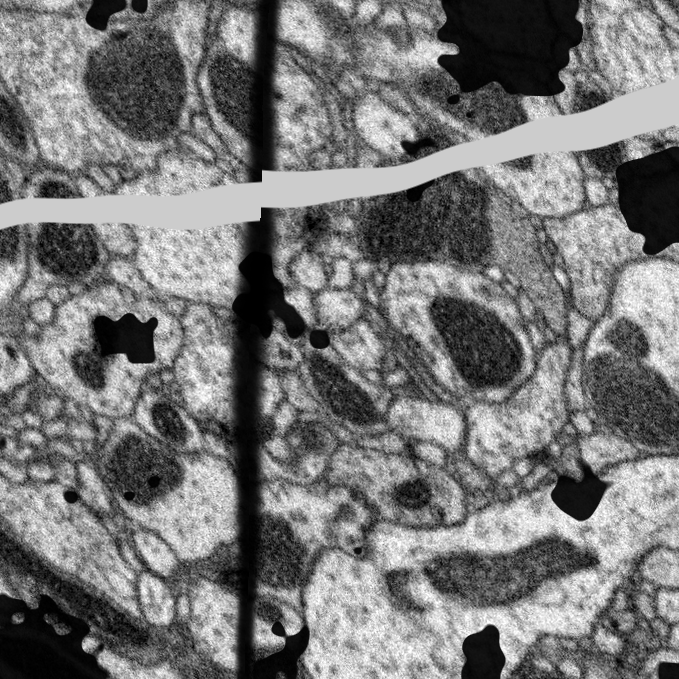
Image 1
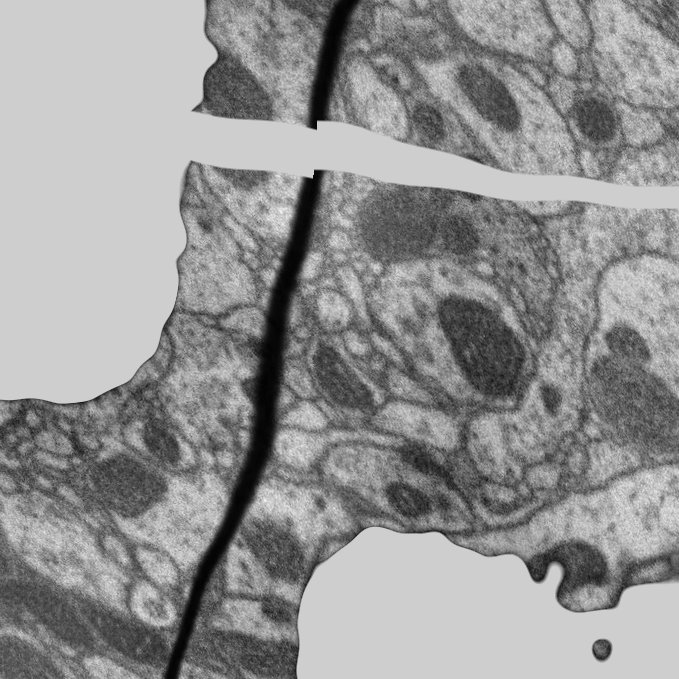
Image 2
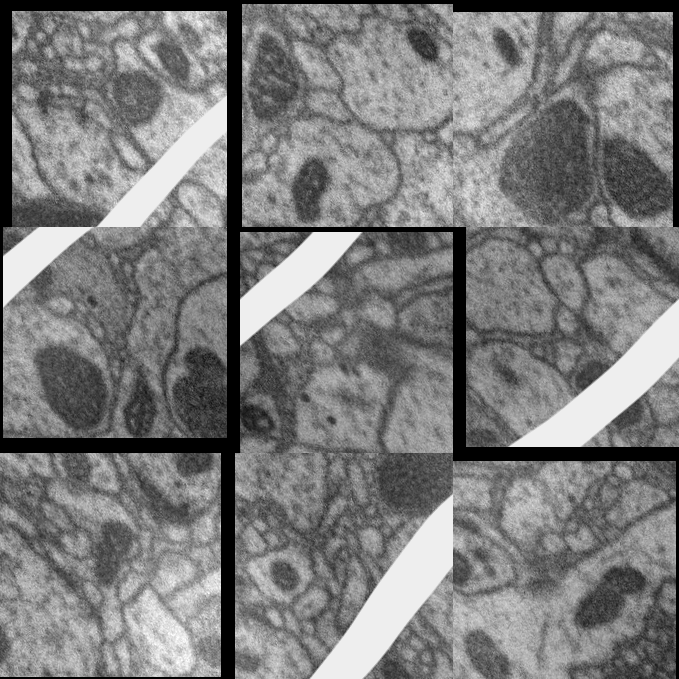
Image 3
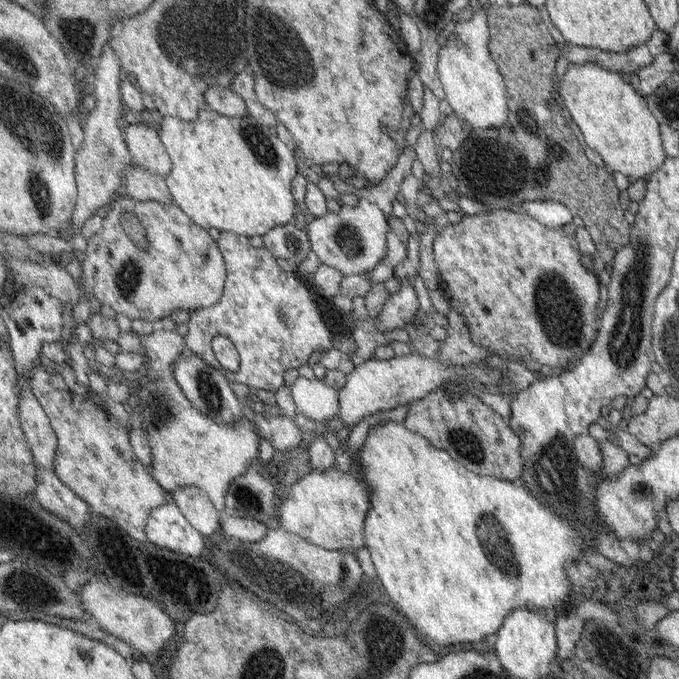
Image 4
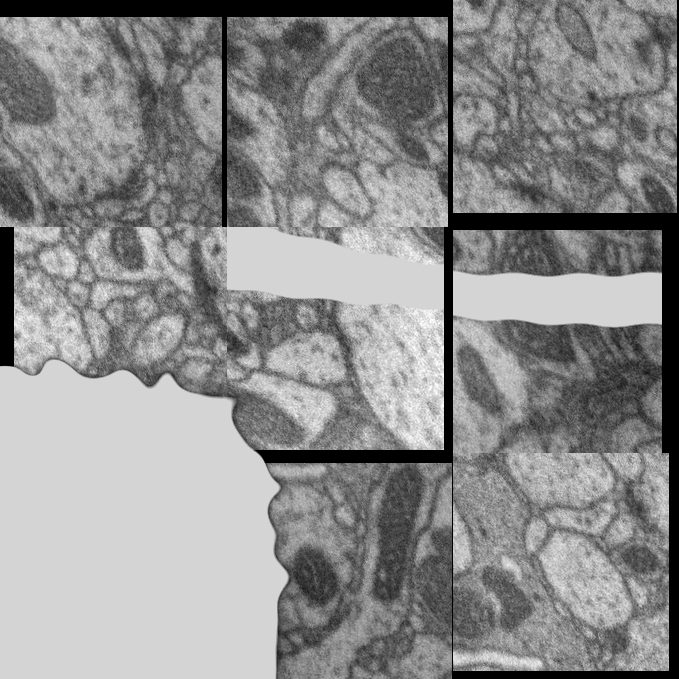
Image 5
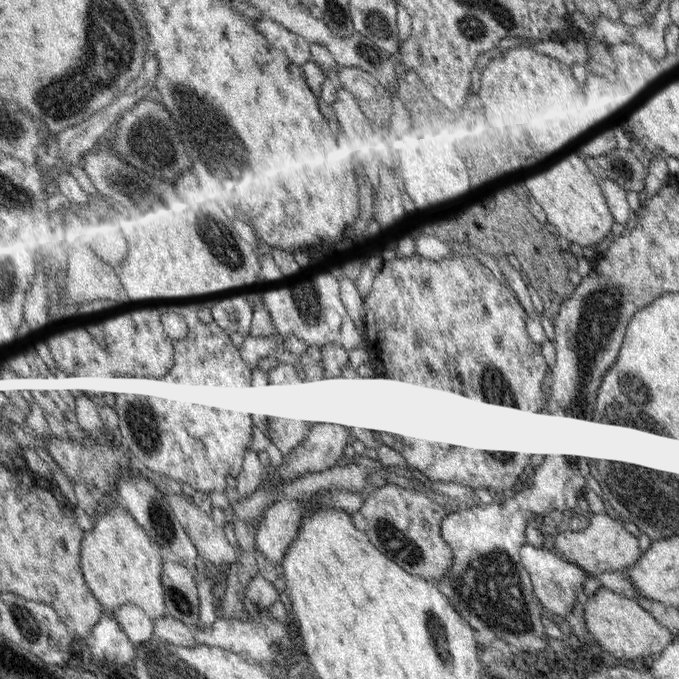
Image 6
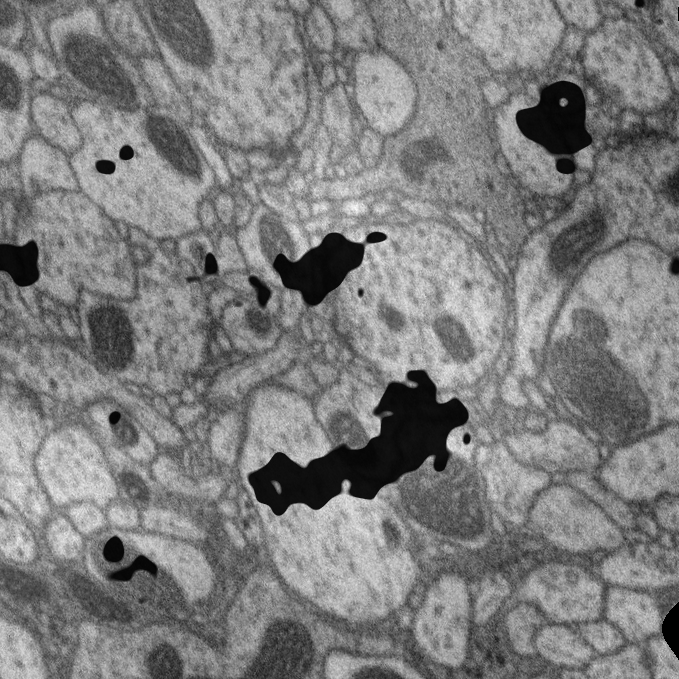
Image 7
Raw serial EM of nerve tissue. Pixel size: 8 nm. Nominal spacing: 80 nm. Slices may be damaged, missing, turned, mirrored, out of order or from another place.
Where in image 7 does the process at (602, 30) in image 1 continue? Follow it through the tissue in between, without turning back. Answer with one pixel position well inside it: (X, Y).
(616, 57)

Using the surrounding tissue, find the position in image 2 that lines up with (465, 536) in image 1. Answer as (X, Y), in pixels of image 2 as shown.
(473, 543)

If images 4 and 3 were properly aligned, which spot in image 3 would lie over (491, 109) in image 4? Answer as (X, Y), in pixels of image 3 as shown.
(184, 656)

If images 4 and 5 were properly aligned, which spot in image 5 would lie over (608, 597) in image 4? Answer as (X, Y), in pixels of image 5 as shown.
(589, 425)

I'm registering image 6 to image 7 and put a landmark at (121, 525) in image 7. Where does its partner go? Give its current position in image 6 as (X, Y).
(168, 640)

